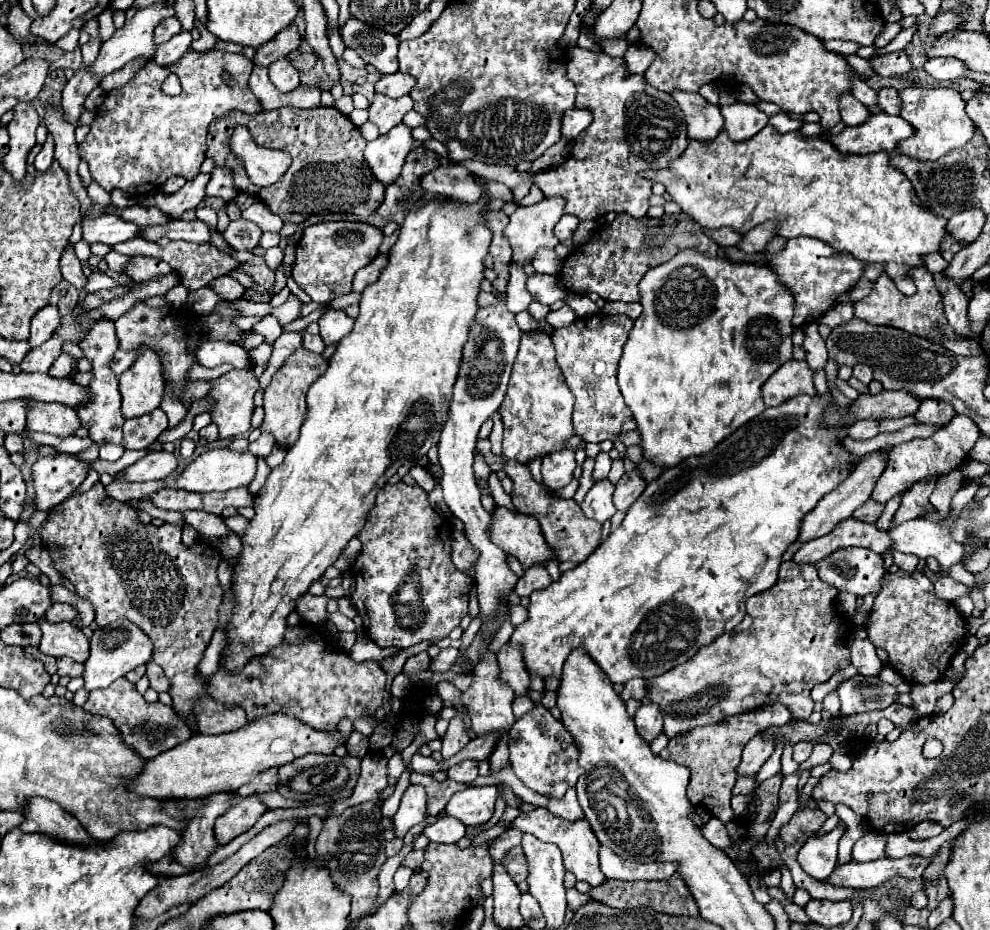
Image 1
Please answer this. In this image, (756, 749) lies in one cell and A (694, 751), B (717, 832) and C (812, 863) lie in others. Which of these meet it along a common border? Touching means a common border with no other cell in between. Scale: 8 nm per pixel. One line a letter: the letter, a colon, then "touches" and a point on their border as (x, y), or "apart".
A: touches (743, 749)
B: apart
C: apart

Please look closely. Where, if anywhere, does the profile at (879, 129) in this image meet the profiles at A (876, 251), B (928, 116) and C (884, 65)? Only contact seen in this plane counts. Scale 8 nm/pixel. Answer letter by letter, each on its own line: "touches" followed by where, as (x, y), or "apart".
A: touches (851, 154)
B: touches (905, 138)
C: apart

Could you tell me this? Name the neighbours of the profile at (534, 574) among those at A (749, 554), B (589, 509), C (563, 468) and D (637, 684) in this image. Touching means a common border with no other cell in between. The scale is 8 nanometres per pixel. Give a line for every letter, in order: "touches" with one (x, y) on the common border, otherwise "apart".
A: touches (540, 589)
B: apart
C: apart
D: apart

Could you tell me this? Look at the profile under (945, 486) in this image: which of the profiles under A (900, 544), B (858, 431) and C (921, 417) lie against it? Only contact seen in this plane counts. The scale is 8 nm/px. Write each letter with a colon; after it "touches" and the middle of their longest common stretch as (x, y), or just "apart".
A: touches (932, 521)
B: apart
C: apart

